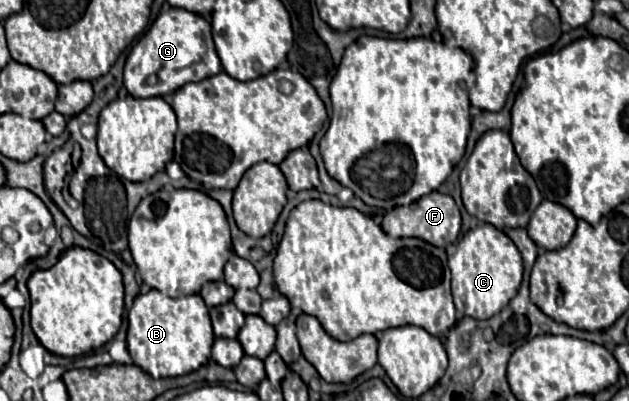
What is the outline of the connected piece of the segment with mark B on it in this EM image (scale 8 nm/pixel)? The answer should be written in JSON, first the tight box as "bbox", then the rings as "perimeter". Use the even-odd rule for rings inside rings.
{"bbox":[127,290,213,378],"perimeter":[[[159,290],[139,294],[129,310],[127,346],[133,364],[153,378],[173,378],[197,370],[207,364],[213,346],[213,328],[205,300],[199,294],[169,298]]]}

